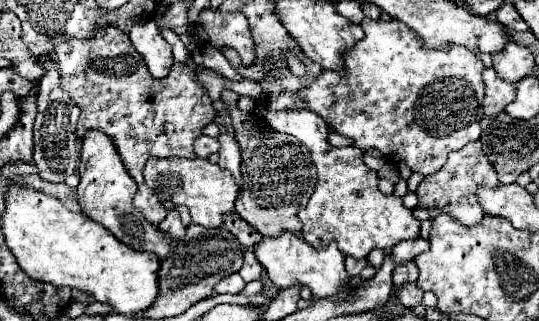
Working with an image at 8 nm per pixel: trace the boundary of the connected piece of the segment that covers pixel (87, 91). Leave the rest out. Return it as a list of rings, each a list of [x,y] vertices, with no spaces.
[[[100,26],[92,40],[70,40],[60,44],[52,54],[52,60],[60,72],[60,86],[82,110],[78,118],[80,136],[84,138],[88,130],[102,130],[112,138],[122,164],[138,184],[136,208],[158,228],[168,210],[164,210],[160,200],[146,186],[142,168],[148,158],[194,158],[194,140],[216,116],[210,96],[188,66],[174,64],[166,80],[154,80],[146,72],[142,56],[132,48],[128,34],[120,32],[116,26]]]

